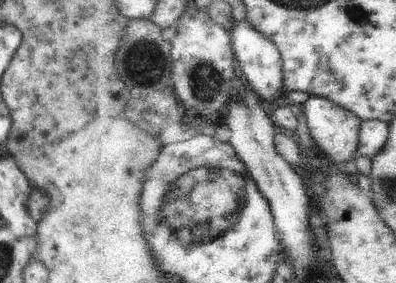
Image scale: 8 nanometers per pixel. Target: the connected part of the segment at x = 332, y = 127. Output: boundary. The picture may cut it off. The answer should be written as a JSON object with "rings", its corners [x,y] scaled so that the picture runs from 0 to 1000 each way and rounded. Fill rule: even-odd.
{"rings":[[[785,339],[768,371],[768,396],[778,420],[778,445],[790,491],[818,530],[818,541],[854,583],[884,576],[899,562],[912,516],[917,420],[889,389],[874,385],[833,346]]]}

